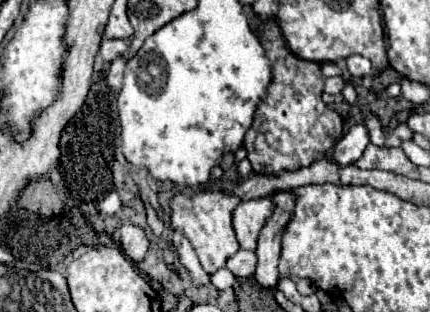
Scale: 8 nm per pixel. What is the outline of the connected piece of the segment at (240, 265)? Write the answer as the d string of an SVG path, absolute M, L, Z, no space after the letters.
M238 250L228 262L226 262L226 268L236 276L236 278L246 278L250 274L254 274L256 270L256 252L252 250Z

